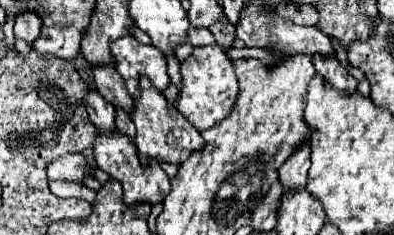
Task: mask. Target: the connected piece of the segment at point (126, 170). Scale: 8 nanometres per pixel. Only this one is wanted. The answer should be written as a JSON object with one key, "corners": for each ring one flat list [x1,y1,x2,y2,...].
{"corners":[[112,133,112,137,100,137,96,139,94,145,94,159,96,165,106,171,108,175,112,175,112,179,120,181,124,187,124,201,128,205,138,205,138,203,148,203,148,205,158,205,164,201,164,197,168,195,172,183,168,179,168,175,164,173,164,169,158,165,158,161,152,161,152,165,148,169,142,167,136,147,122,137,122,133]]}

